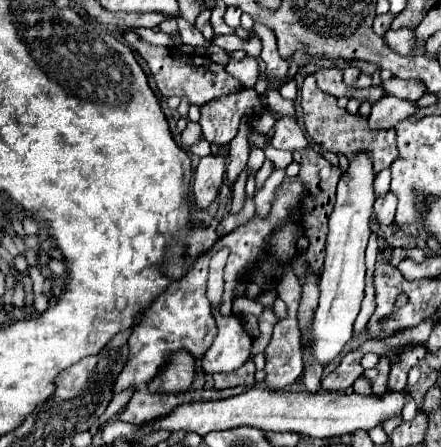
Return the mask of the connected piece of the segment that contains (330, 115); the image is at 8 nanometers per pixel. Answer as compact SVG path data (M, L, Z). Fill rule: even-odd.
M307 75L301 87L301 107L303 107L303 121L305 121L305 131L307 135L323 145L325 149L333 151L333 153L343 153L351 159L353 153L361 151L369 151L373 157L373 165L375 171L381 171L390 167L392 161L399 157L397 145L395 145L395 129L379 129L373 131L367 125L367 117L363 115L351 115L347 109L341 109L337 105L337 97L323 93L317 85L315 85L315 77Z

